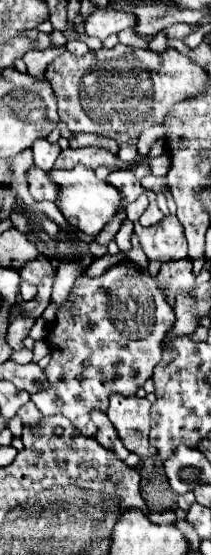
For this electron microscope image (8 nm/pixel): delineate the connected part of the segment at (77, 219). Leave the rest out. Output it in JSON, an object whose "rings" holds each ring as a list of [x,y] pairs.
{"rings":[[[77,165],[75,169],[67,169],[67,171],[53,167],[49,171],[49,177],[59,187],[59,199],[57,199],[59,211],[73,227],[77,227],[87,235],[99,233],[113,219],[113,215],[117,213],[117,205],[123,199],[123,195],[115,187],[99,181],[95,173],[83,165]]]}

